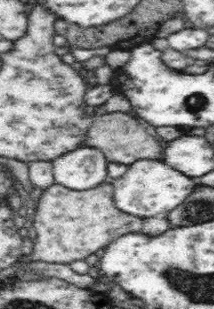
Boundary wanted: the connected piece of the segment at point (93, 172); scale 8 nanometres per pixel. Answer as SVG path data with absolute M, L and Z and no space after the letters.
M79 147L53 160L55 183L69 189L93 189L107 179L106 155L95 147Z

